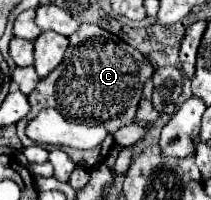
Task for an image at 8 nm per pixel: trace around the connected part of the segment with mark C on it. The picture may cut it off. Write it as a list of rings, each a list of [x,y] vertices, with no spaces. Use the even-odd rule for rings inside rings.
[[[81,25],[79,31],[75,31],[69,37],[69,41],[71,43],[61,65],[53,73],[49,73],[45,79],[41,79],[39,85],[29,95],[31,111],[29,111],[29,117],[23,117],[17,123],[17,137],[21,139],[23,147],[35,145],[35,141],[27,137],[25,127],[31,121],[31,117],[35,117],[45,107],[59,109],[63,111],[67,119],[79,119],[79,123],[85,123],[85,125],[103,125],[109,131],[109,135],[101,145],[97,145],[97,149],[91,149],[91,151],[65,149],[65,153],[71,157],[75,165],[93,167],[107,159],[115,143],[113,133],[119,127],[129,125],[133,121],[137,103],[141,99],[143,83],[147,77],[153,75],[153,67],[143,53],[133,49],[129,43],[125,43],[117,35],[101,29],[99,25]]]

